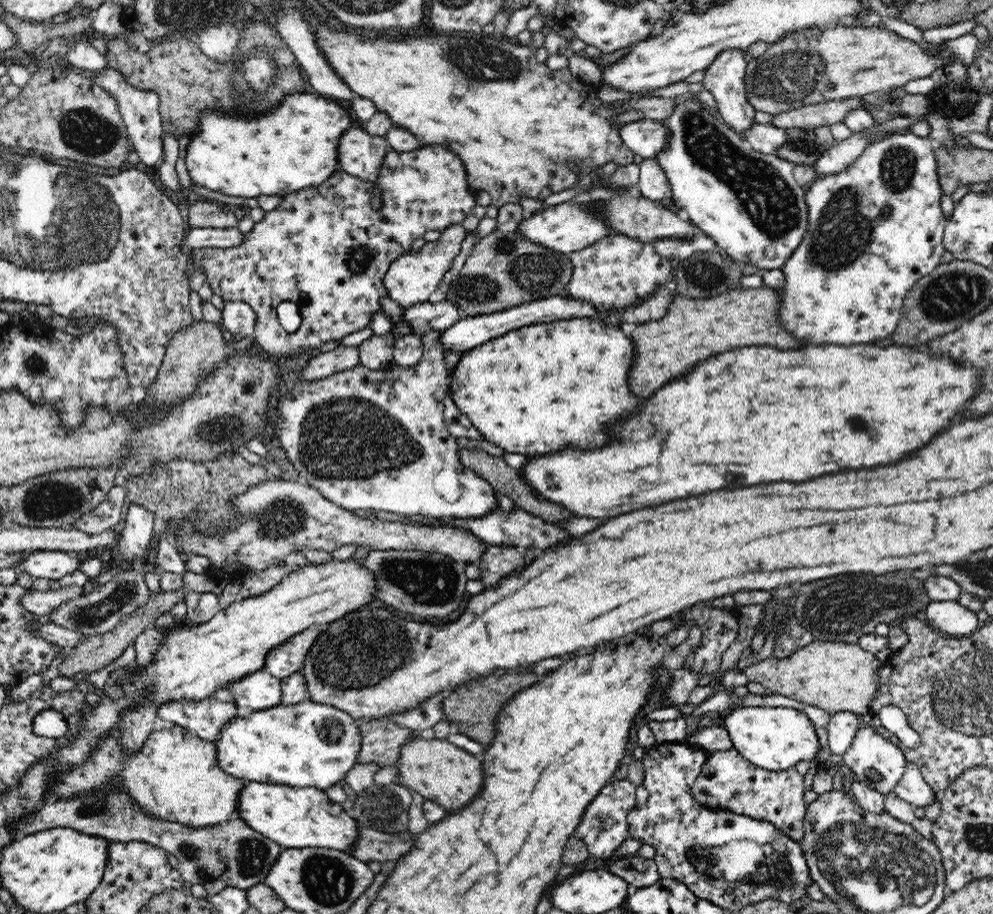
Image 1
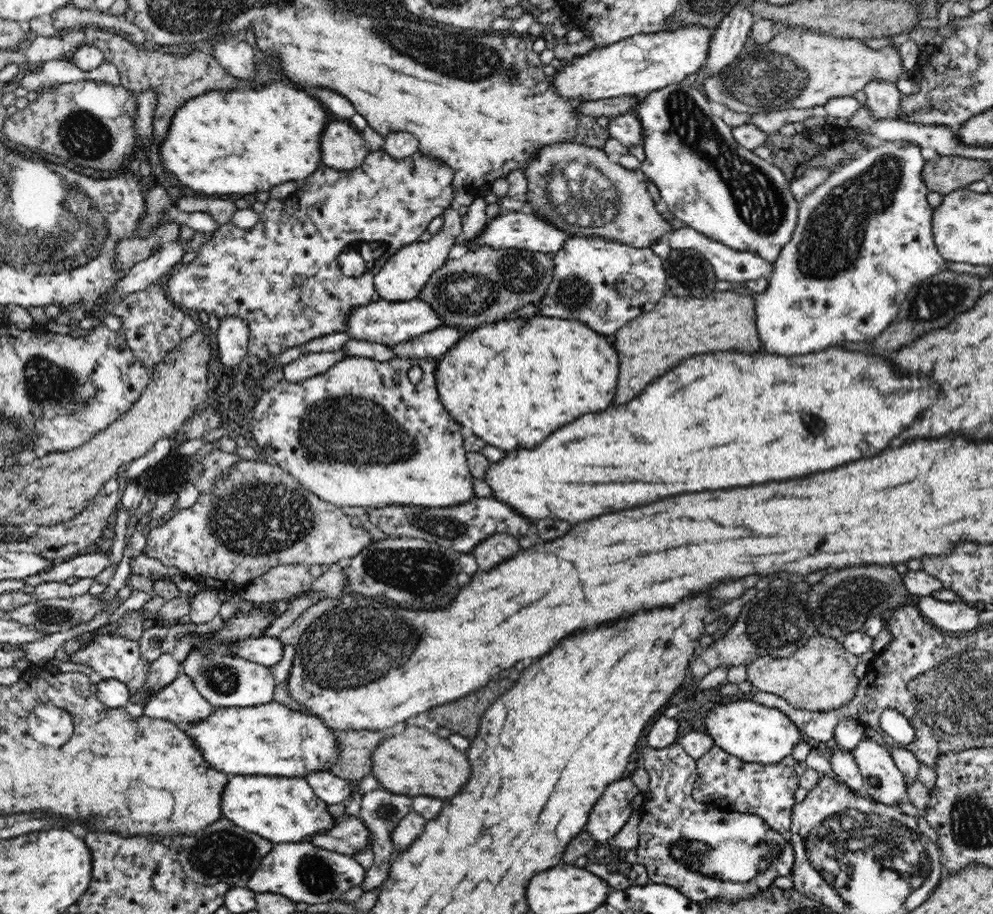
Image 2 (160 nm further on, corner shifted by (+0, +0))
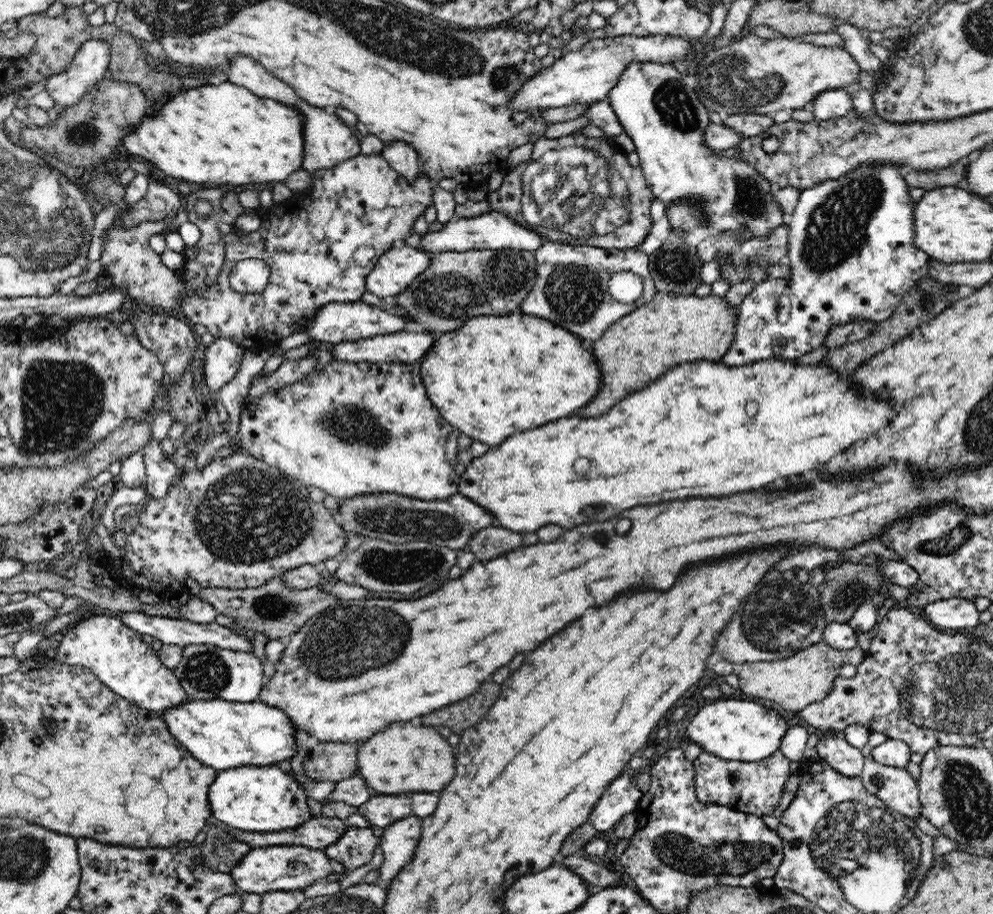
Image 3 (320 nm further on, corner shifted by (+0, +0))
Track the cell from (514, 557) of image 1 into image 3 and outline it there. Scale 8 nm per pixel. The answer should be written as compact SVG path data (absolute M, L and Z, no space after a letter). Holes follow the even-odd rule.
M489 526L474 533L466 549L475 554L478 561L487 561L524 546L522 539L523 536L512 530Z

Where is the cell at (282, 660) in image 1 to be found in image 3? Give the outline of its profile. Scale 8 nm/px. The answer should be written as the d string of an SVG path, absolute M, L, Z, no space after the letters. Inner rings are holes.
M132 609L128 611L111 611L112 616L118 617L126 626L133 628L140 632L140 634L150 634L155 639L161 640L163 643L179 643L180 646L188 646L188 644L204 643L213 644L220 648L228 650L246 650L252 651L252 643L244 637L240 637L234 631L220 626L216 621L209 622L208 624L198 624L190 622L184 618L173 619L166 616L149 615L144 611Z

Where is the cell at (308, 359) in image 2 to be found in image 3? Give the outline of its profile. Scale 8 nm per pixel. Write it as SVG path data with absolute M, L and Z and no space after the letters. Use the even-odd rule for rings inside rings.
M305 356L300 360L286 360L280 364L280 367L272 372L262 374L260 372L250 382L248 390L248 400L256 399L268 391L282 389L285 386L294 384L300 379L313 372L317 360Z

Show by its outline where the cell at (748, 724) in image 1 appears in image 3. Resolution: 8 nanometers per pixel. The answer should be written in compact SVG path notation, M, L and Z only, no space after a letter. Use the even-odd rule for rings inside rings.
M719 698L704 707L690 720L686 728L687 744L700 746L707 752L723 758L742 762L754 762L770 756L779 749L784 734L788 731L786 720L757 702L743 699Z

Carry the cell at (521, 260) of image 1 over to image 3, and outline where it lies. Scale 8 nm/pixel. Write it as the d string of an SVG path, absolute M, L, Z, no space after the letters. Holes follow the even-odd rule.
M470 250L467 252L447 251L431 256L431 262L424 273L412 278L411 286L394 297L394 304L400 308L402 317L424 327L424 331L435 335L458 330L466 320L480 315L504 316L526 299L536 278L534 251L528 250Z

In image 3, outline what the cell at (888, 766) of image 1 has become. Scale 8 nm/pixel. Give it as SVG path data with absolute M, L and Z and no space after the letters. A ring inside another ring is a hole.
M865 756L862 783L890 809L916 820L921 814L919 782L904 767L880 765Z

